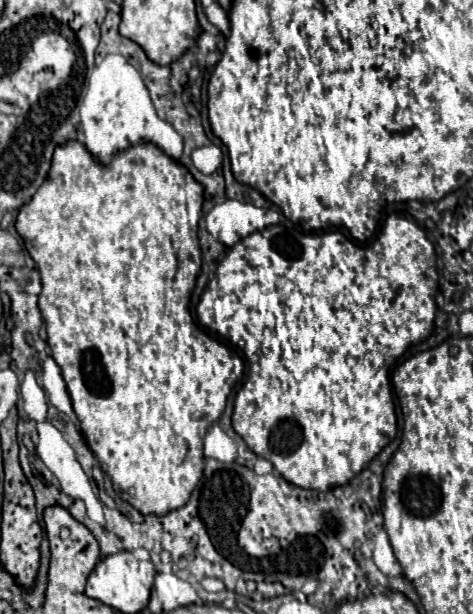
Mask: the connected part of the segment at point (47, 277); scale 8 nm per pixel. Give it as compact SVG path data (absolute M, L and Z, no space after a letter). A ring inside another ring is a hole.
M66 142L54 152L52 168L48 172L48 178L38 188L38 192L32 196L28 204L20 208L16 230L24 240L26 250L30 252L32 260L36 262L36 268L42 276L42 292L40 292L40 312L46 322L48 330L48 346L52 352L52 358L62 370L62 376L68 384L68 392L72 398L74 412L80 420L82 434L98 458L104 474L112 480L114 492L132 504L142 514L154 514L164 516L172 510L182 508L192 490L196 488L198 480L202 478L204 470L204 454L202 454L202 440L206 430L218 422L218 418L224 412L226 398L236 382L234 376L233 353L220 342L212 340L208 334L204 334L192 320L188 304L190 294L196 284L200 266L202 266L202 252L198 244L198 220L202 212L204 202L204 188L190 176L190 172L164 152L160 152L152 144L140 144L132 146L120 154L114 156L112 164L98 164L90 156L90 152L80 142Z

